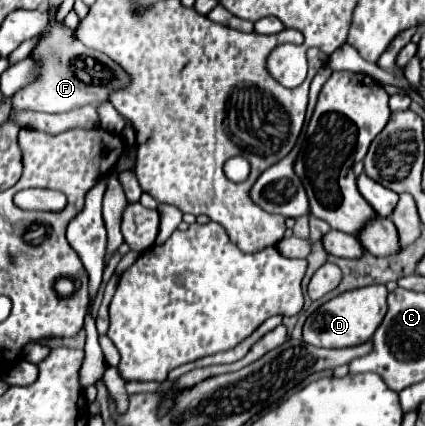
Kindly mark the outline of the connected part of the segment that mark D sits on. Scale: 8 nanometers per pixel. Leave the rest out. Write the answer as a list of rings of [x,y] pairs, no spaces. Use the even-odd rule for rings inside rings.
[[[385,285],[359,287],[357,291],[345,291],[331,301],[323,303],[311,313],[303,325],[303,341],[315,347],[353,347],[369,341],[375,329],[381,325],[387,313],[387,289]]]

